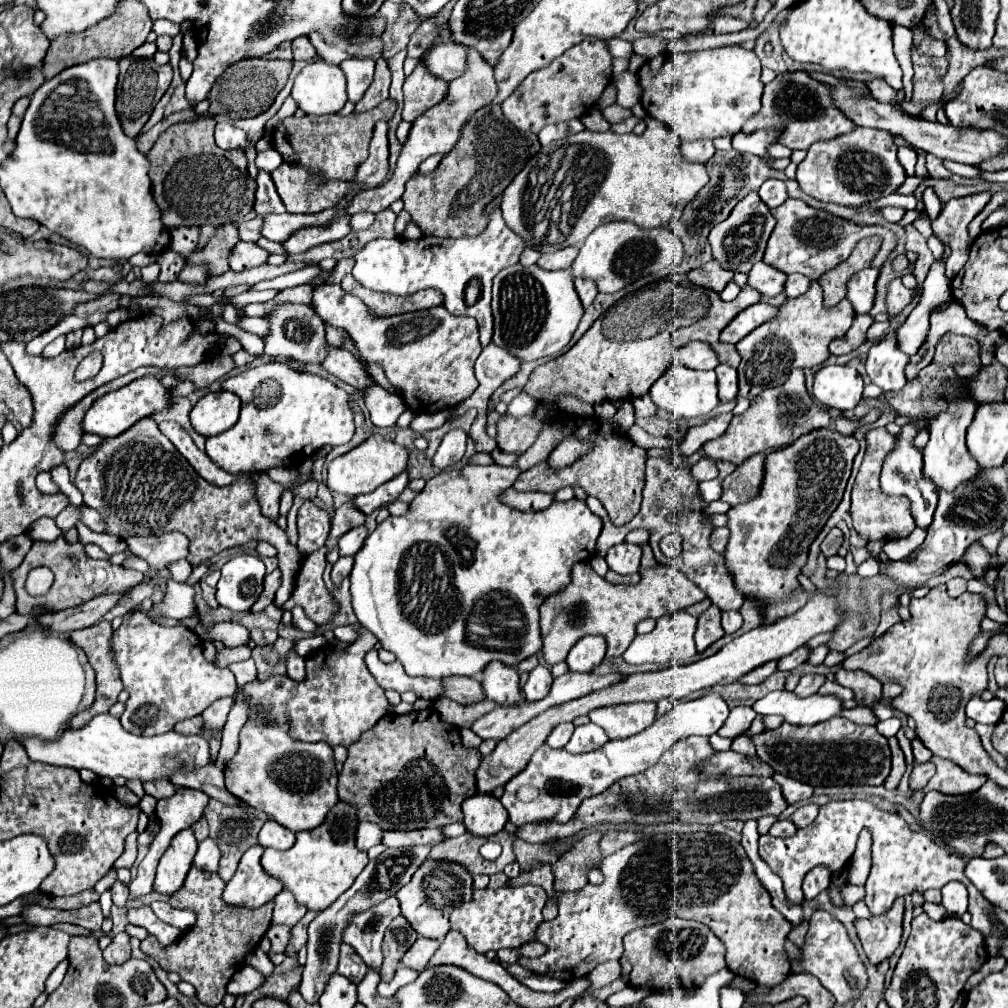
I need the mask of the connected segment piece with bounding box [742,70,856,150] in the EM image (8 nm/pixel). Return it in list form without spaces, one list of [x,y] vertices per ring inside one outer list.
[[[800,70],[778,74],[770,84],[764,86],[762,108],[744,124],[742,132],[750,134],[776,124],[784,124],[780,142],[790,150],[808,150],[814,142],[836,138],[856,126],[842,112],[836,112],[836,106],[832,104],[832,100],[828,100],[828,84],[820,84]]]

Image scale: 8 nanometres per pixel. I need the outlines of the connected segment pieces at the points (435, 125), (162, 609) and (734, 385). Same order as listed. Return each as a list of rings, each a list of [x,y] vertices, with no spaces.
[[[468,48],[470,54],[468,54],[468,70],[450,82],[450,88],[448,88],[448,100],[444,100],[444,104],[438,104],[436,108],[430,108],[424,116],[416,118],[416,122],[412,124],[412,130],[410,130],[410,136],[408,136],[408,142],[404,144],[402,148],[402,154],[398,158],[398,164],[396,164],[396,170],[392,174],[392,180],[388,180],[384,186],[378,186],[374,190],[366,190],[362,194],[358,194],[354,198],[354,202],[348,206],[348,214],[356,214],[356,212],[380,212],[384,208],[388,208],[394,200],[398,200],[404,192],[404,184],[406,180],[416,174],[418,166],[432,154],[448,154],[452,150],[452,146],[458,142],[460,138],[460,128],[464,124],[466,118],[470,118],[478,108],[490,104],[496,96],[496,82],[494,82],[494,70],[482,60],[482,56],[474,50],[474,48]]]
[[[168,580],[162,602],[152,604],[152,608],[146,612],[146,616],[154,622],[158,618],[174,618],[174,620],[184,620],[184,618],[194,618],[194,616],[202,618],[194,596],[196,596],[196,590],[192,586]]]
[[[718,364],[716,366],[716,374],[718,374],[718,398],[722,402],[730,402],[736,398],[738,394],[738,376],[736,376],[736,368],[728,366],[728,364]]]

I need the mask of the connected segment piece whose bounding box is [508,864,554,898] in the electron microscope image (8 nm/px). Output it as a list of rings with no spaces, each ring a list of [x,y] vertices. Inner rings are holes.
[[[538,864],[534,870],[520,874],[518,878],[510,880],[508,884],[510,884],[510,886],[520,886],[520,884],[538,884],[538,886],[542,886],[542,888],[548,892],[548,896],[552,898],[552,894],[554,894],[552,882],[554,882],[554,876],[552,876],[552,870],[550,870],[550,864]]]

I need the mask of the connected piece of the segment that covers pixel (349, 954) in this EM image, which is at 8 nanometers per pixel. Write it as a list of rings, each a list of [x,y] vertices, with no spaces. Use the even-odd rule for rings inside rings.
[[[342,944],[338,972],[342,976],[346,976],[350,982],[360,984],[364,980],[364,974],[368,972],[368,968],[364,968],[364,962],[360,960],[360,956],[356,956],[356,952],[352,952],[352,948],[348,948],[348,944]]]

